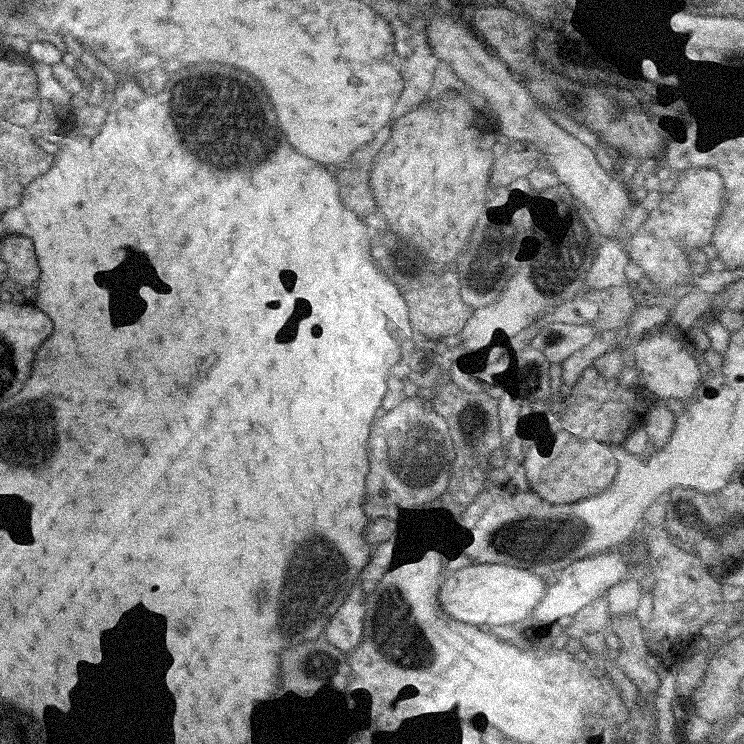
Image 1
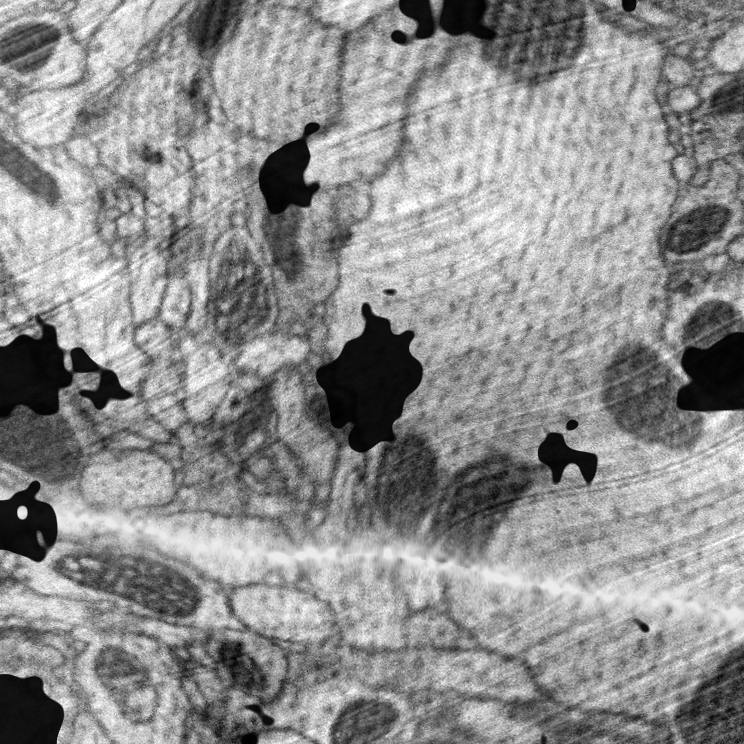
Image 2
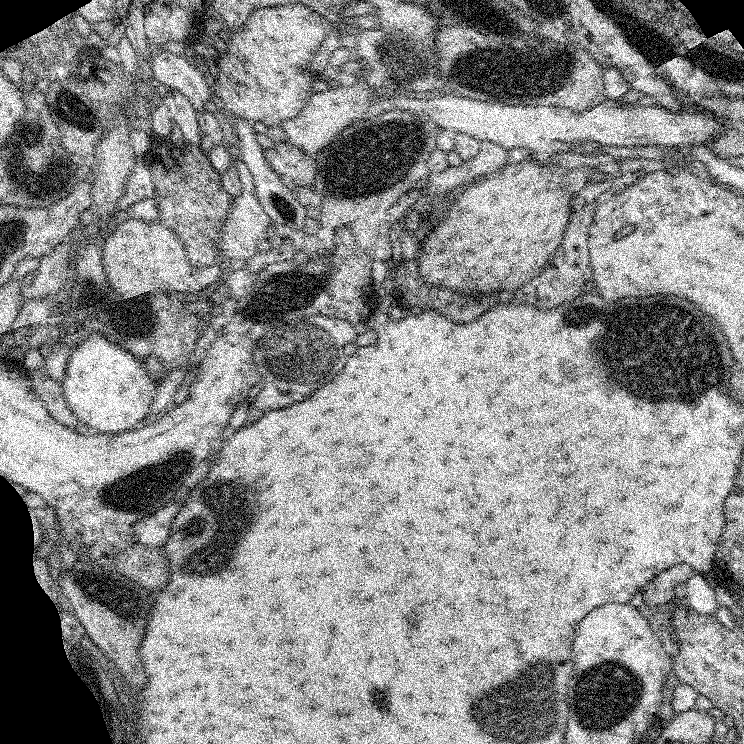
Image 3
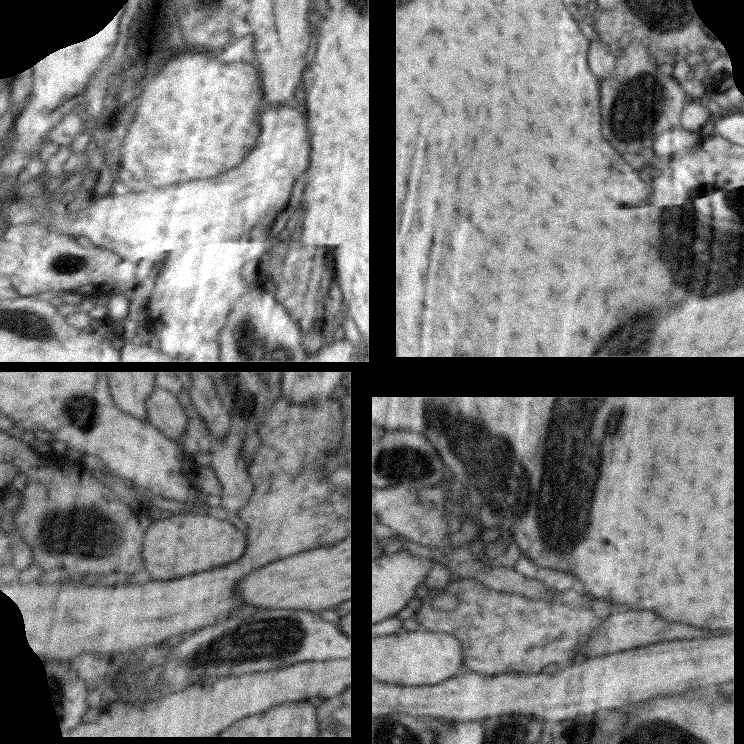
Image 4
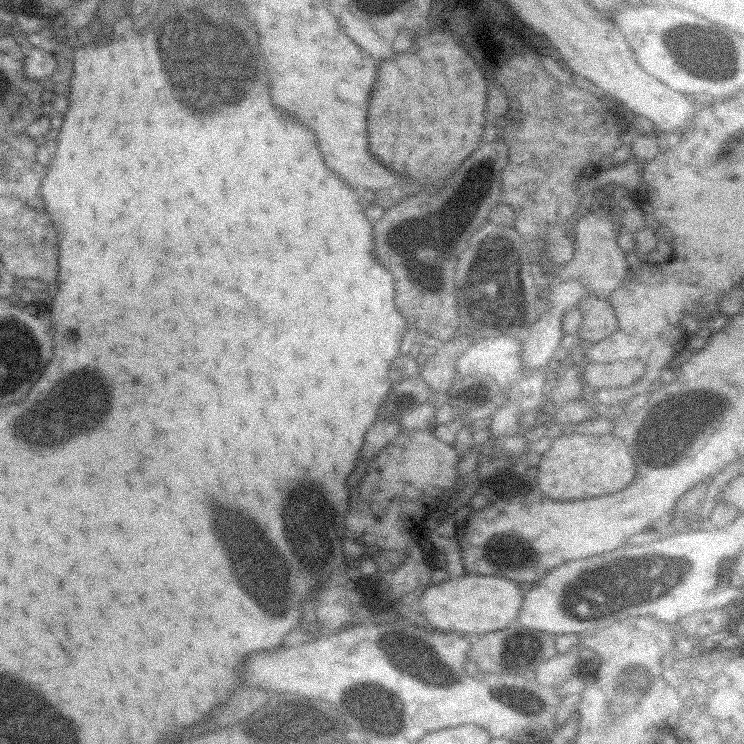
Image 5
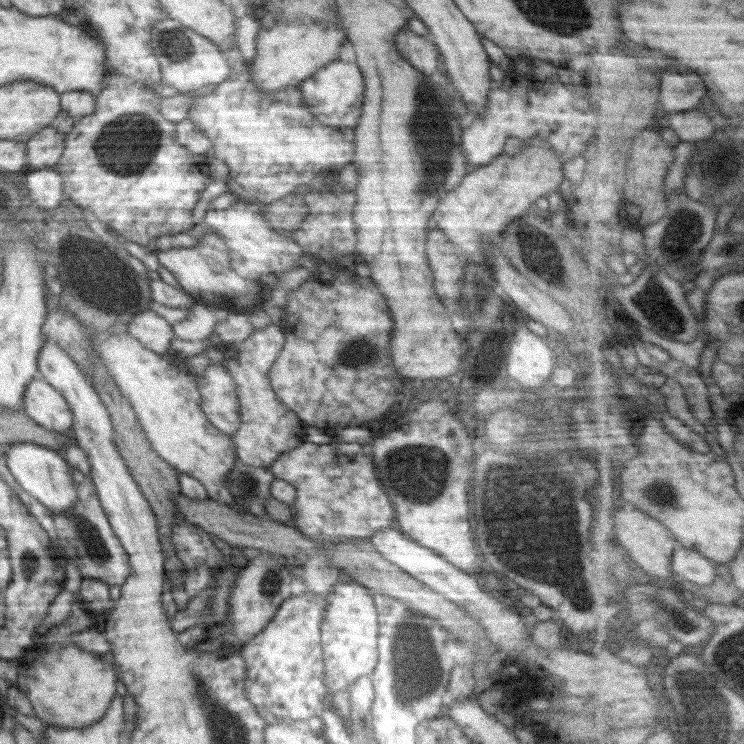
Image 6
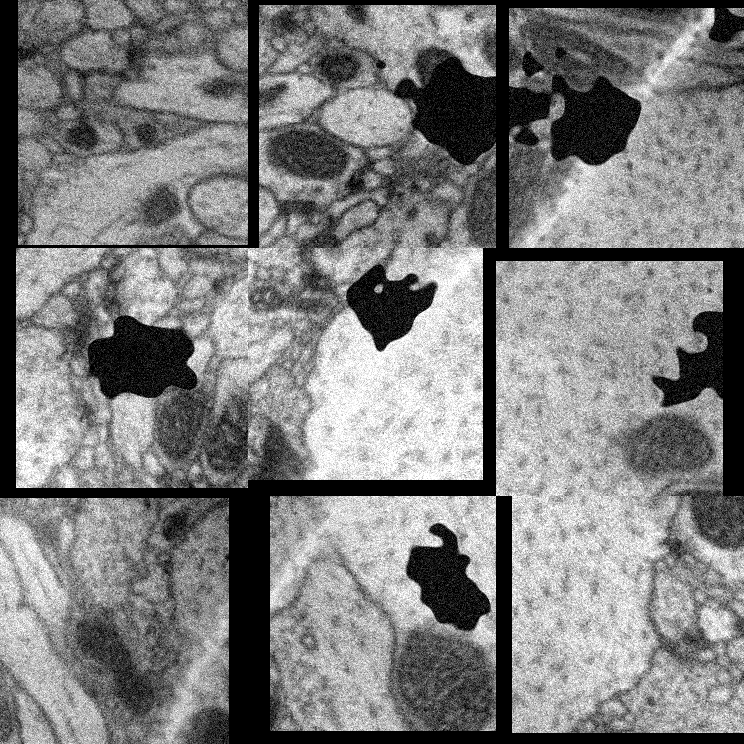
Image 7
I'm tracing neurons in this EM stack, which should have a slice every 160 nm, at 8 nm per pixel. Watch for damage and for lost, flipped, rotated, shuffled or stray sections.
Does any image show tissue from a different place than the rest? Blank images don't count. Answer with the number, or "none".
6

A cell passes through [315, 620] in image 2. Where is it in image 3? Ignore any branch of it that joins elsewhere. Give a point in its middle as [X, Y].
[103, 386]

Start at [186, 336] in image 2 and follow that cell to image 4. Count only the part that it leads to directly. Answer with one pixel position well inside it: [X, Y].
[232, 469]

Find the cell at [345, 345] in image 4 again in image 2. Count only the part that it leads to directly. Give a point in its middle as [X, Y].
[270, 354]

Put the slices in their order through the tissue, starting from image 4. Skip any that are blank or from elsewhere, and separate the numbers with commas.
4, 2, 5, 7, 1, 3

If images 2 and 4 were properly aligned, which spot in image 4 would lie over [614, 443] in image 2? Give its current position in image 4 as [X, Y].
[704, 321]

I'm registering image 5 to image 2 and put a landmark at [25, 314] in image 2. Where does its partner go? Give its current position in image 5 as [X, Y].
[727, 304]

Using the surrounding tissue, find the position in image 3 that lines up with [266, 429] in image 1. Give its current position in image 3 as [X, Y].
[394, 467]

